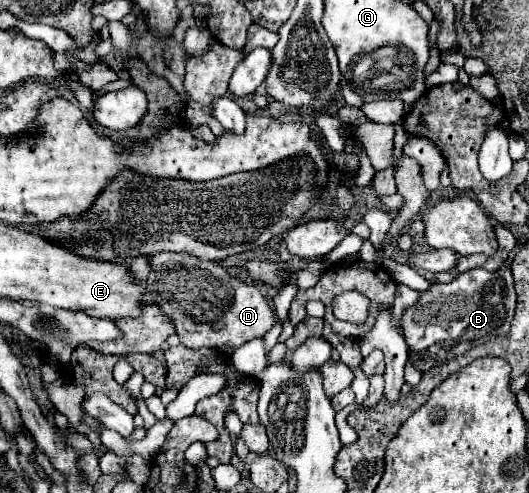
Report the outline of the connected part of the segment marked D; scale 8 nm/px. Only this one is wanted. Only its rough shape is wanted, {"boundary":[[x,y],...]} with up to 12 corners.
{"boundary":[[190,254],[152,256],[146,292],[188,348],[264,338],[256,286]]}

